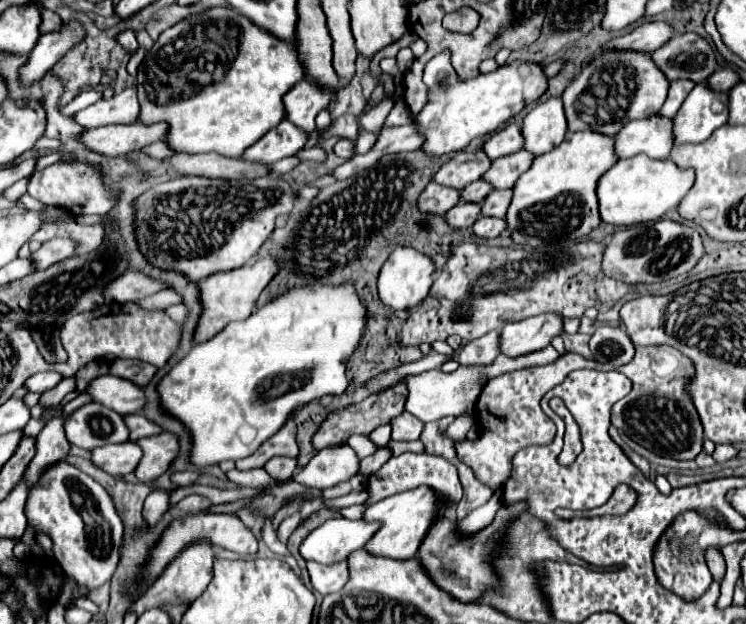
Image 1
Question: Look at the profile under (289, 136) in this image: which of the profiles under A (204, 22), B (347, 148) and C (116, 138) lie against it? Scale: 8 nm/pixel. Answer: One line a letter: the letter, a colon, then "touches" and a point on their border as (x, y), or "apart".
A: touches (263, 136)
B: apart
C: apart

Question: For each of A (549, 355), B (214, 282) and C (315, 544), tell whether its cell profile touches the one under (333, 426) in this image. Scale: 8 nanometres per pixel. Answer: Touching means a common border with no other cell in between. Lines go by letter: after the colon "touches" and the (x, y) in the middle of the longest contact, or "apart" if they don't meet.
A: touches (407, 393)
B: apart
C: apart

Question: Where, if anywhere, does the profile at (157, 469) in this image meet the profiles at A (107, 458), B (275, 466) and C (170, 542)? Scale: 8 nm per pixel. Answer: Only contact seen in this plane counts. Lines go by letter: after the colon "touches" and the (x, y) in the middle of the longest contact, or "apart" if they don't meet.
A: touches (140, 459)
B: apart
C: apart

